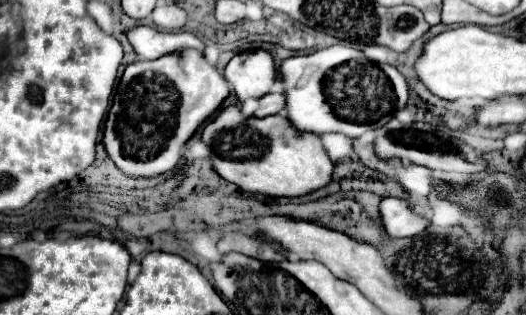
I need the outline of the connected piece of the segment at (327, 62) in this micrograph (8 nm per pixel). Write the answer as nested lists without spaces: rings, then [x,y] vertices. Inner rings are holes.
[[[333,45],[307,55],[289,57],[279,65],[279,77],[283,81],[285,93],[285,109],[281,115],[285,115],[291,121],[293,129],[299,133],[343,133],[347,137],[359,137],[367,131],[383,127],[397,109],[403,109],[407,105],[409,99],[407,83],[393,65],[369,61],[363,51],[345,45]]]

